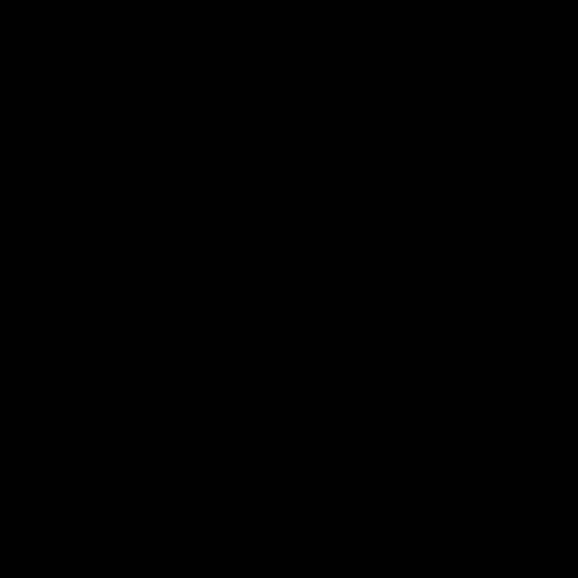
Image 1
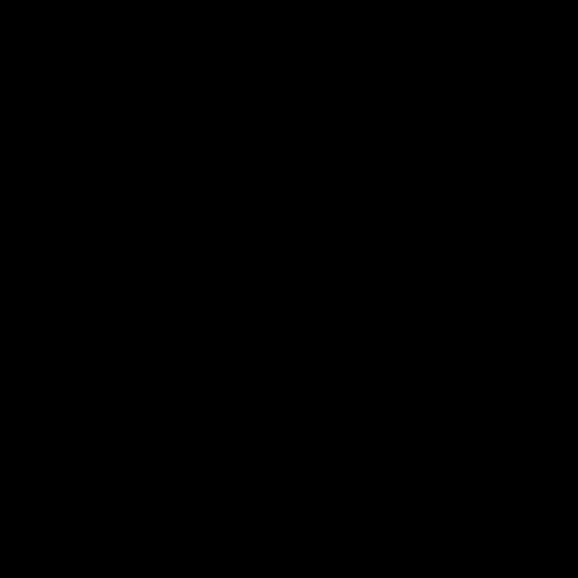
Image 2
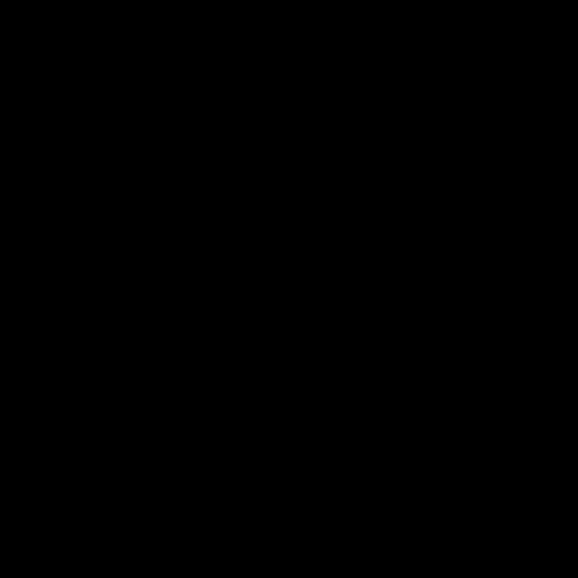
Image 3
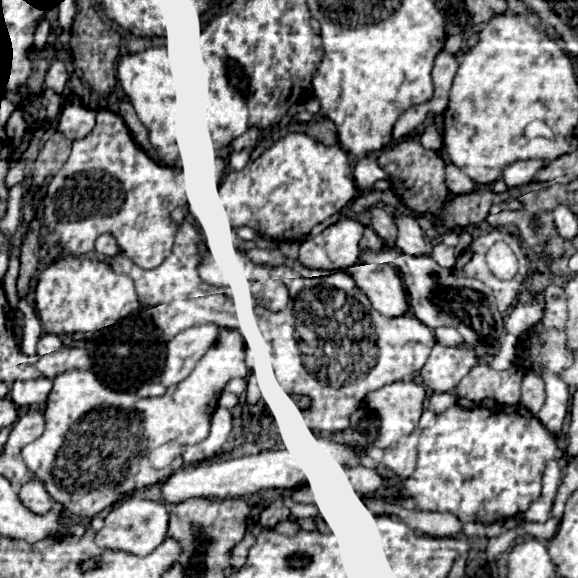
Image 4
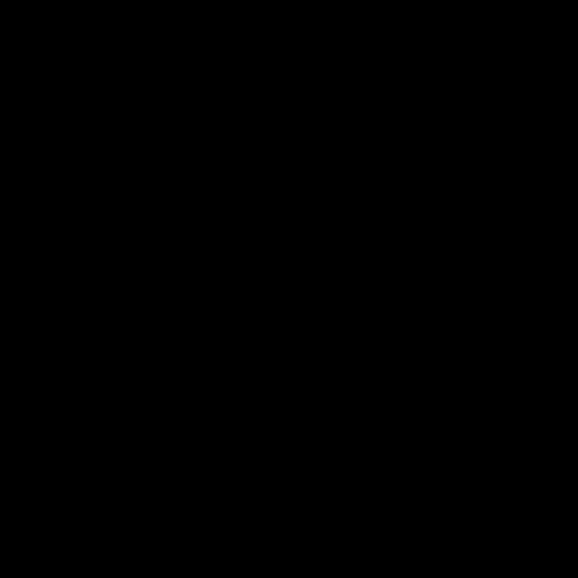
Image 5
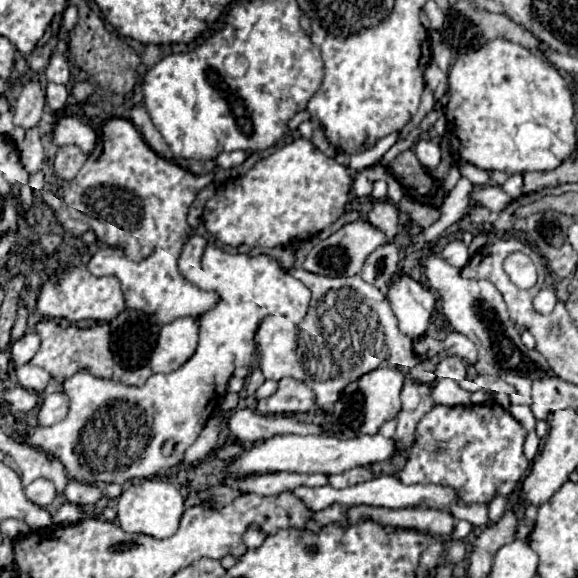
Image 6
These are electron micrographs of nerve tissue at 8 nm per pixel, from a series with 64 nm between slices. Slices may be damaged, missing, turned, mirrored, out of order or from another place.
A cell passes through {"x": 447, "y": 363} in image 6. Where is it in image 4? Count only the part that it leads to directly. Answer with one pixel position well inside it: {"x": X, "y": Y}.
{"x": 446, "y": 367}

